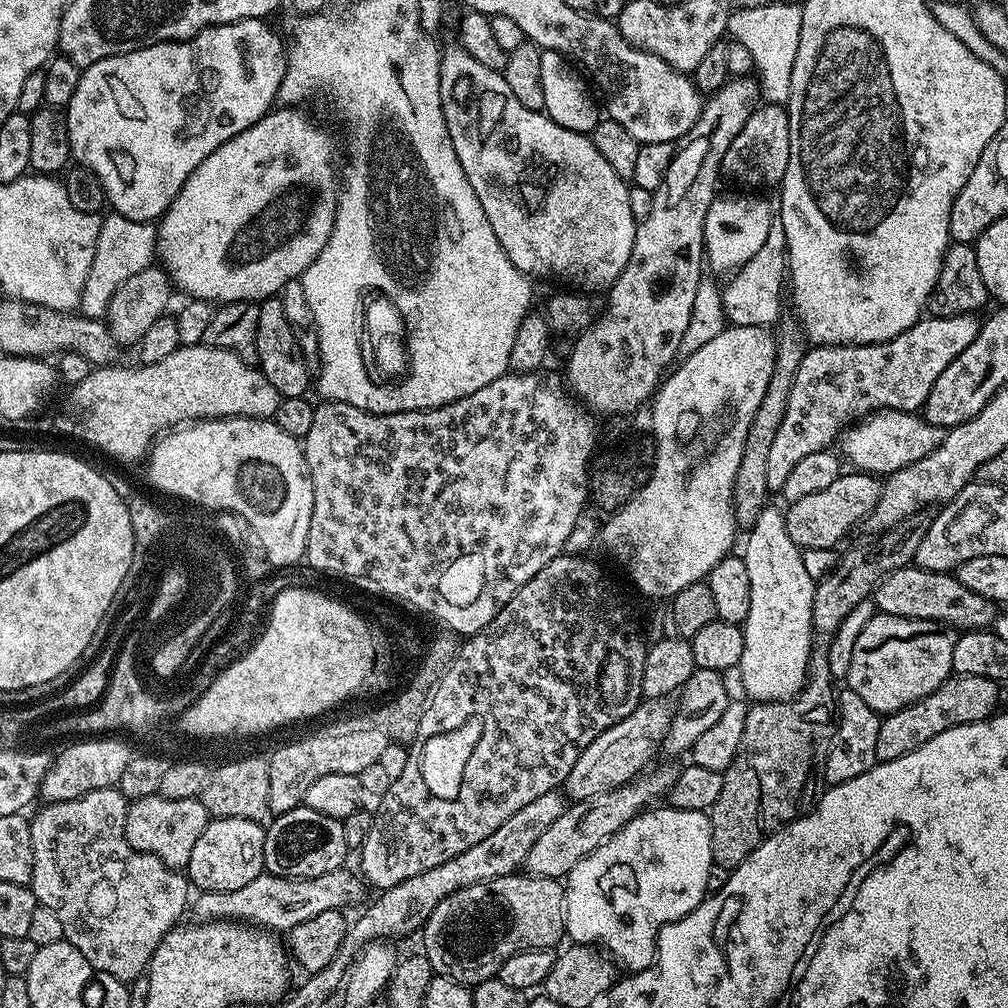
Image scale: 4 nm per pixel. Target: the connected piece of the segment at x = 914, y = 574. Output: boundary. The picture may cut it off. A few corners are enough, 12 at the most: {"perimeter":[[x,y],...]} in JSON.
{"perimeter":[[909,566],[876,586],[877,613],[953,630],[995,625],[997,605],[955,575]]}

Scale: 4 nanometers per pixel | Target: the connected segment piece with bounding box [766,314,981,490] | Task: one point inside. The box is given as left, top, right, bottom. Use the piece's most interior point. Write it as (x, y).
(837, 385)

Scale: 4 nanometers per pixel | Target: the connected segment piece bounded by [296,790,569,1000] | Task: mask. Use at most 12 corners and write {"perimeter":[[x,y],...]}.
{"perimeter":[[534,798],[470,850],[380,897],[349,923],[300,1000],[330,999],[366,945],[423,929],[466,886],[519,873],[568,808]]}

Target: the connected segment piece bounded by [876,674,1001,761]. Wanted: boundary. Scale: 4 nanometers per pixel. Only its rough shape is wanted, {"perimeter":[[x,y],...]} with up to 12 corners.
{"perimeter":[[951,675],[880,721],[877,761],[986,720],[1001,685]]}

